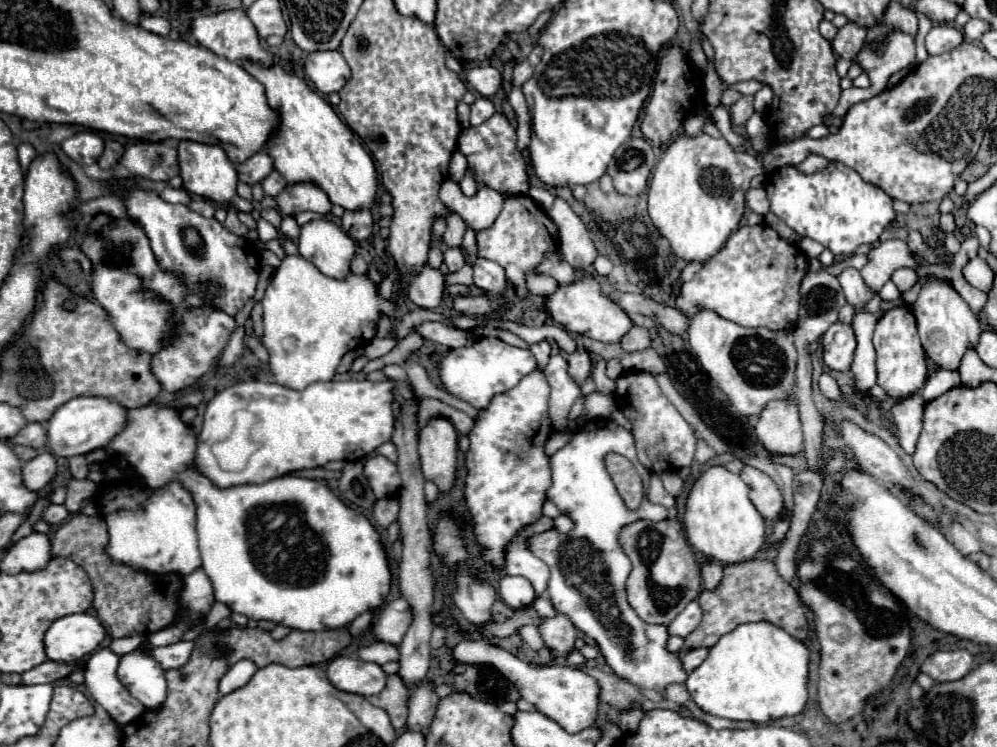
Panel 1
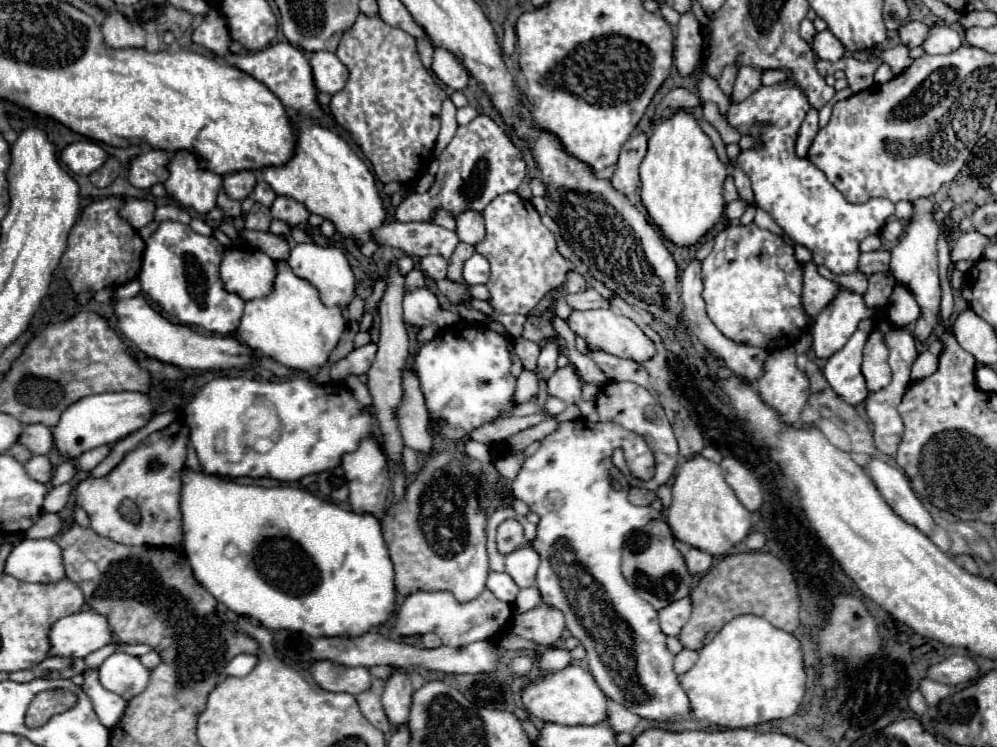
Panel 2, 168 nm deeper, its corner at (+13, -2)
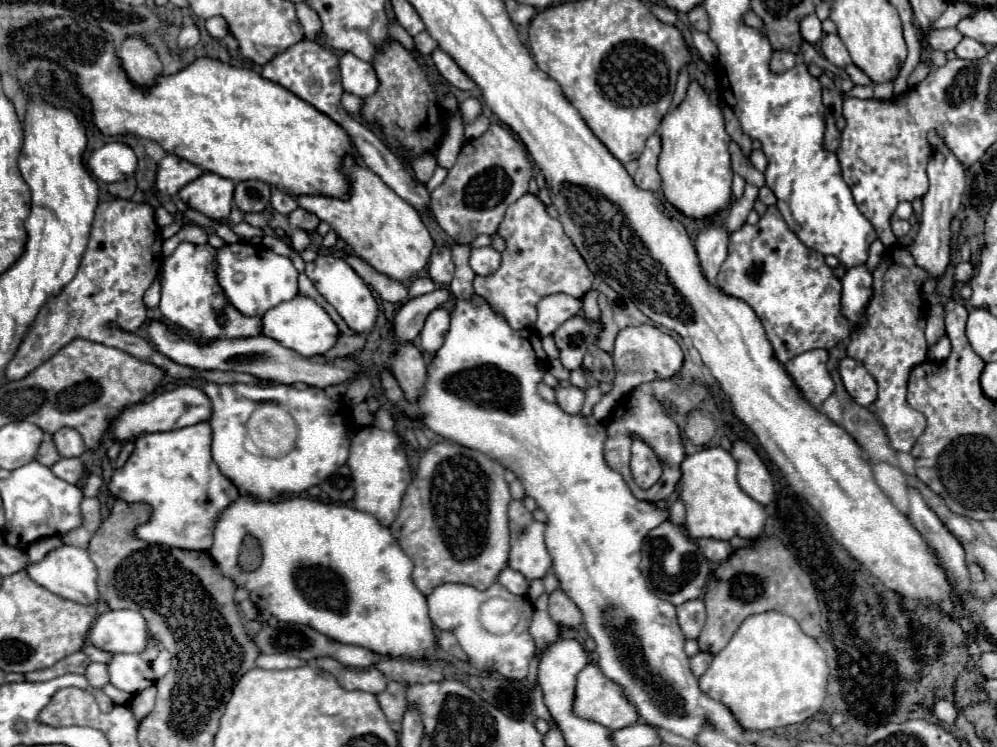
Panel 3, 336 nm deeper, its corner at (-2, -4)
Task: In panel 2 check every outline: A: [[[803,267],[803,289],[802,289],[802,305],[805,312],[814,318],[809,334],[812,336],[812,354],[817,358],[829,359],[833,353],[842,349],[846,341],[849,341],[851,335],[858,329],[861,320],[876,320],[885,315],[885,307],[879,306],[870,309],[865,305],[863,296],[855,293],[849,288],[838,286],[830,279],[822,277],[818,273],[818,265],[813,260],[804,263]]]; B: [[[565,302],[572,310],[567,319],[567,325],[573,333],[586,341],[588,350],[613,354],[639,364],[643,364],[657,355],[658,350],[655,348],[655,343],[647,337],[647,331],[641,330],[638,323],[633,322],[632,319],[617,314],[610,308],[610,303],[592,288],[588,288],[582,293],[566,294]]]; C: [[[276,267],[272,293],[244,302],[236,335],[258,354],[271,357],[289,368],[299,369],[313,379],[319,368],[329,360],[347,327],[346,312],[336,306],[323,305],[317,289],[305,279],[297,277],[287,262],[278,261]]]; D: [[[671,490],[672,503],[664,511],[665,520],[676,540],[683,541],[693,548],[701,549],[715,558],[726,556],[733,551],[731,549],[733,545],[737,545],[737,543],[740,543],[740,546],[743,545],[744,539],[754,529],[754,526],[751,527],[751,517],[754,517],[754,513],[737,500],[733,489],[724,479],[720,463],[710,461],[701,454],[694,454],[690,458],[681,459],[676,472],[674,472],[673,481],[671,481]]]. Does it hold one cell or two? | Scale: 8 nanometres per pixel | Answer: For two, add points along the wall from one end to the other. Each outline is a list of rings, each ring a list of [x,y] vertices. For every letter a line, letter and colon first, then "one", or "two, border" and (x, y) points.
A: two, border (840, 286), (829, 302), (816, 318)
B: two, border (609, 308), (590, 309), (572, 310)
C: one
D: one

